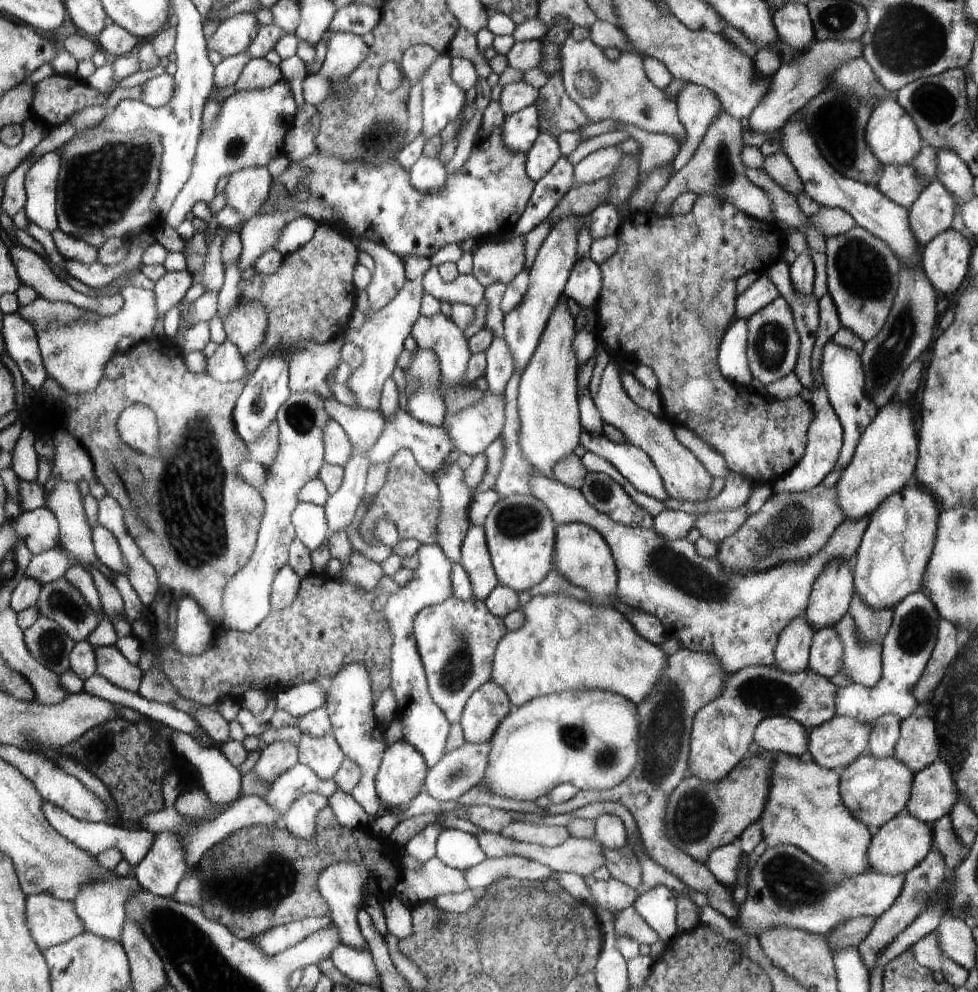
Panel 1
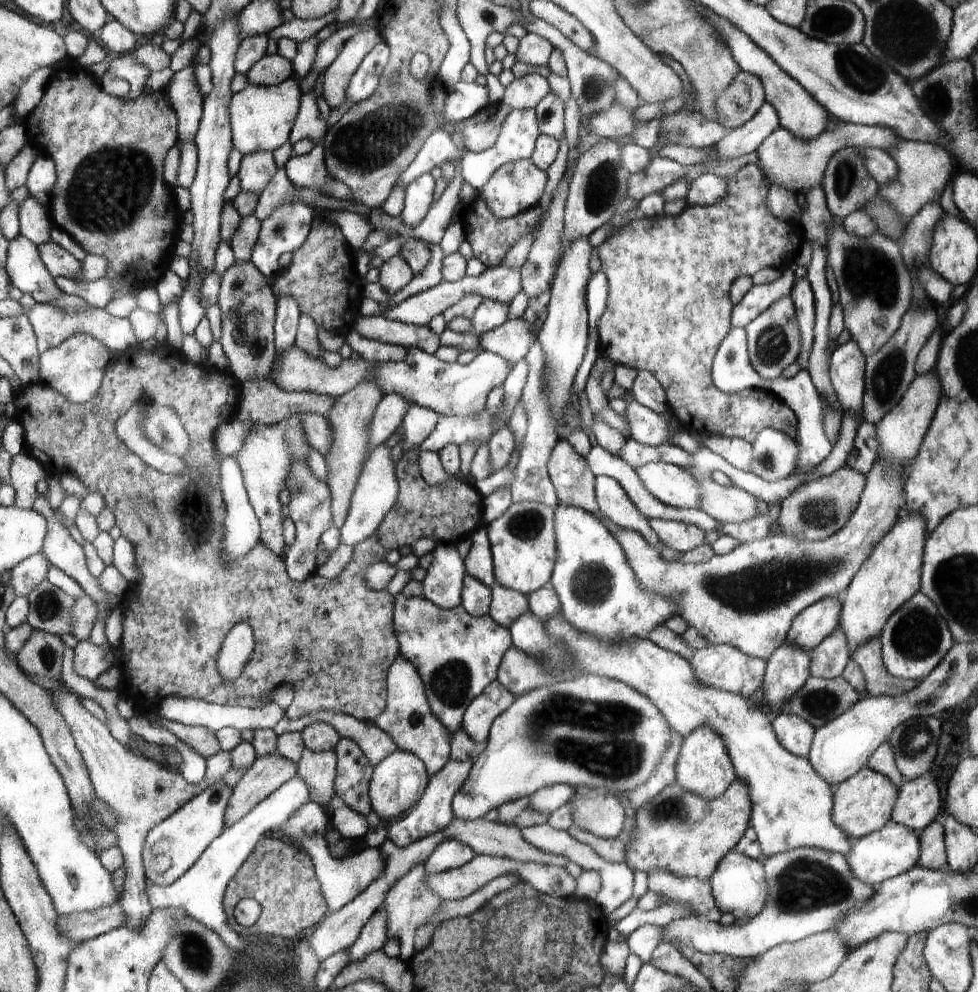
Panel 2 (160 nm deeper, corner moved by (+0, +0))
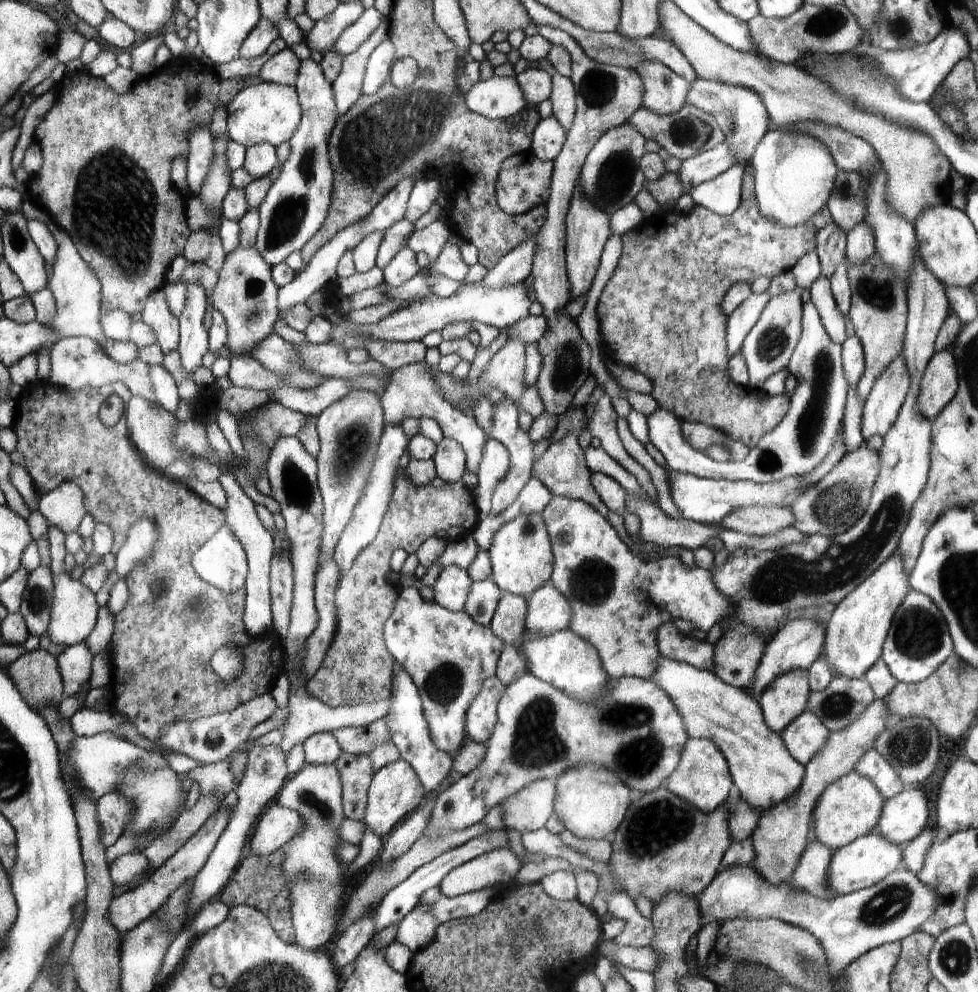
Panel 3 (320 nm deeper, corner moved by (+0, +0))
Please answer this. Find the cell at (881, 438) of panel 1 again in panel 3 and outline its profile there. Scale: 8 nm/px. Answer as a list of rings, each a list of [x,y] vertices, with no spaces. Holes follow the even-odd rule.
[[[950,349],[934,353],[921,380],[918,404],[921,413],[931,422],[945,406],[955,400],[960,388],[957,360]]]

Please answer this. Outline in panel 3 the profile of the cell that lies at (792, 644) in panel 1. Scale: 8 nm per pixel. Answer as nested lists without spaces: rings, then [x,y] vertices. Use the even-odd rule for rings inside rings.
[[[794,669],[781,674],[773,680],[770,688],[764,689],[758,696],[766,724],[780,734],[808,709],[812,696],[809,672]]]

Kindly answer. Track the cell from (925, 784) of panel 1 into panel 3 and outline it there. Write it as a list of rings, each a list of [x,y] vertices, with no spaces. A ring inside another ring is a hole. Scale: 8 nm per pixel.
[[[905,786],[896,797],[885,800],[880,822],[875,830],[904,848],[926,831],[929,817],[926,802],[923,792],[916,788],[910,790]]]

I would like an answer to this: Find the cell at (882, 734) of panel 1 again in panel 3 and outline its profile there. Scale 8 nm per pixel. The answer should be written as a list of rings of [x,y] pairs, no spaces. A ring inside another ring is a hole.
[[[874,748],[862,756],[854,770],[872,780],[885,800],[896,797],[905,787],[894,766]]]

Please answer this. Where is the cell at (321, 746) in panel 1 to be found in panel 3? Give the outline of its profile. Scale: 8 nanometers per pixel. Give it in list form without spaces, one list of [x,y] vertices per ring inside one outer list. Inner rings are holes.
[[[306,764],[294,776],[287,780],[277,794],[277,803],[288,810],[296,811],[305,825],[298,831],[298,837],[284,846],[286,864],[282,864],[286,879],[290,878],[292,889],[292,922],[295,941],[305,948],[316,948],[322,942],[328,942],[334,930],[339,928],[340,902],[344,896],[344,870],[336,852],[340,843],[341,824],[345,821],[344,785],[341,782],[337,766]],[[326,928],[326,938],[322,930]]]

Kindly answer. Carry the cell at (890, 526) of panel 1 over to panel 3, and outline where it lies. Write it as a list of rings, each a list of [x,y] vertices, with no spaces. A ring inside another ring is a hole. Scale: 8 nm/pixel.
[[[894,553],[894,556],[861,582],[844,601],[835,606],[830,620],[825,624],[826,638],[822,653],[836,676],[851,679],[864,677],[880,660],[890,625],[908,590],[909,576],[904,560],[900,554]]]

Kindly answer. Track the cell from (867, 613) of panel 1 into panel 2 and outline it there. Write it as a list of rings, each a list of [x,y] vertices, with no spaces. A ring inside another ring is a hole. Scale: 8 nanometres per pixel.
[[[879,637],[867,642],[852,654],[854,662],[861,668],[865,692],[873,697],[901,695],[910,692],[920,681],[897,679],[884,666]]]

